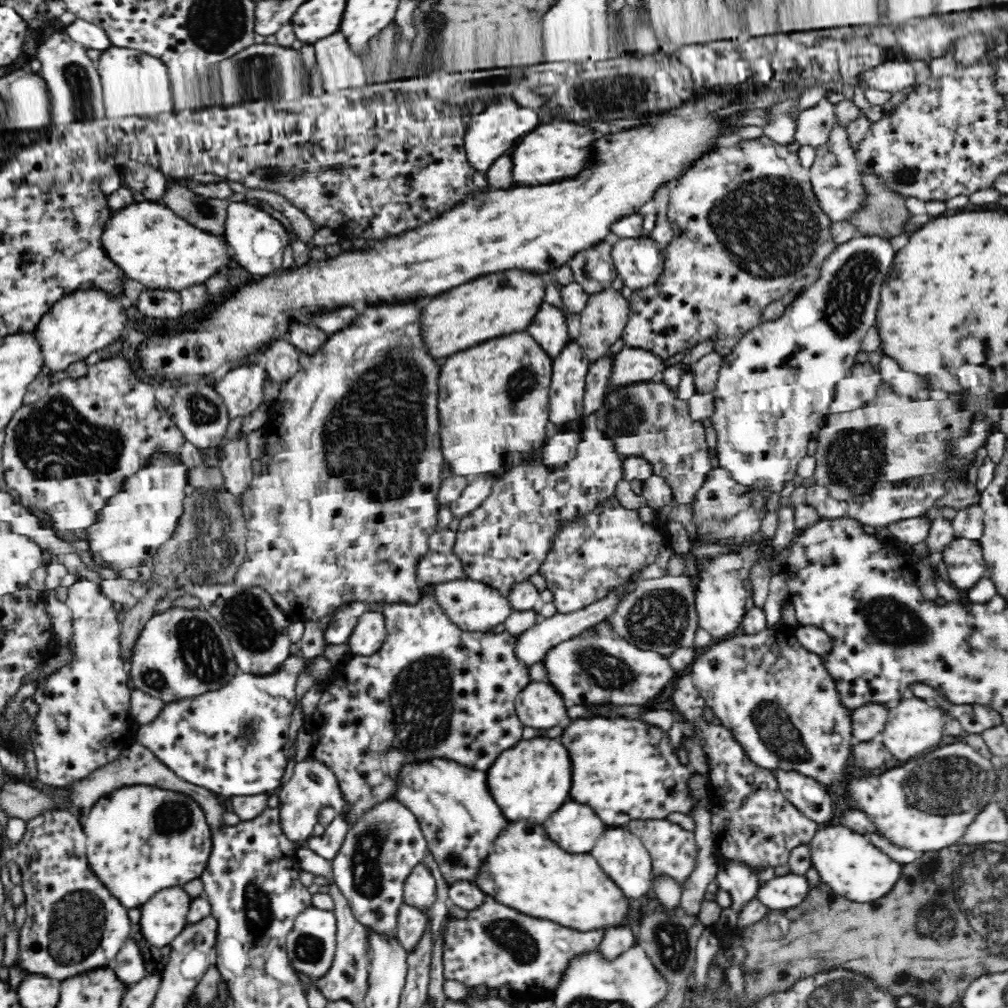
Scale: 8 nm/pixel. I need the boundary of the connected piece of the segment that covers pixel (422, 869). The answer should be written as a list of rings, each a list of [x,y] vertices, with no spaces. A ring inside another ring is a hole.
[[[424,861],[420,862],[406,877],[403,901],[427,913],[437,899],[436,893],[437,882],[434,881],[432,870]]]

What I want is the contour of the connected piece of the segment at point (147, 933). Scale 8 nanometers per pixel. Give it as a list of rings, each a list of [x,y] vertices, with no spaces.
[[[181,887],[162,889],[142,908],[142,936],[161,948],[174,940],[187,922],[192,897]]]

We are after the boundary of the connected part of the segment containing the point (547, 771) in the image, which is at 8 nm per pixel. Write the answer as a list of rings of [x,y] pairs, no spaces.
[[[534,737],[521,740],[487,770],[490,793],[508,820],[534,820],[542,824],[568,798],[572,786],[570,752],[560,740]]]

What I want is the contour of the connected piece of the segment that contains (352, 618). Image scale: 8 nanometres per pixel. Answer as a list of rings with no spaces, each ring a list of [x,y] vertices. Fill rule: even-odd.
[[[352,602],[348,606],[342,606],[334,612],[331,621],[324,631],[324,638],[327,644],[346,643],[353,626],[358,622],[358,617],[368,610],[365,602]]]

